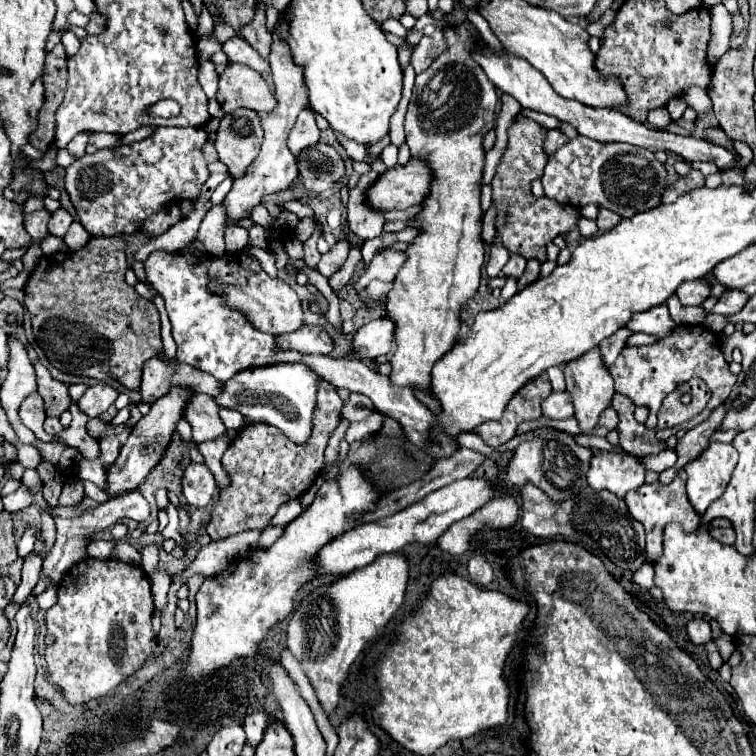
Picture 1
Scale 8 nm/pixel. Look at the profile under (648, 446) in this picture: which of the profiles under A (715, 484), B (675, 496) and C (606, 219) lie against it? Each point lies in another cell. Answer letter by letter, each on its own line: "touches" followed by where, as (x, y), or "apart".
A: apart
B: apart
C: apart

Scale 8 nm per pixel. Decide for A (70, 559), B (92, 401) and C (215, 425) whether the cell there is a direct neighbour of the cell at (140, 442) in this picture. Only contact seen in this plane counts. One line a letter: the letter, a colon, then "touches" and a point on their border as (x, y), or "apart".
A: touches (123, 493)
B: apart
C: touches (184, 405)

